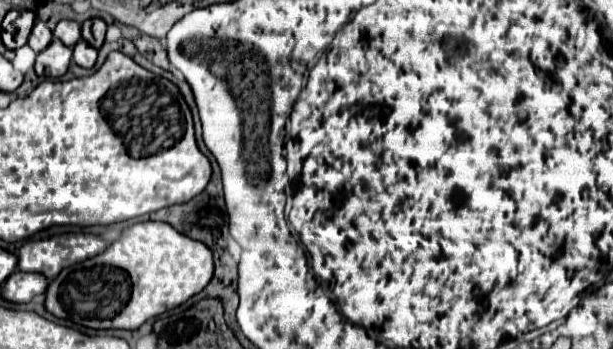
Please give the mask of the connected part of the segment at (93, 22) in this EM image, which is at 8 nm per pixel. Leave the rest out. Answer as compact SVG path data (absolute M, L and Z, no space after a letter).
M93 17L93 19L87 19L83 25L83 39L93 45L95 49L99 49L105 41L105 31L107 31L107 23L99 17Z

